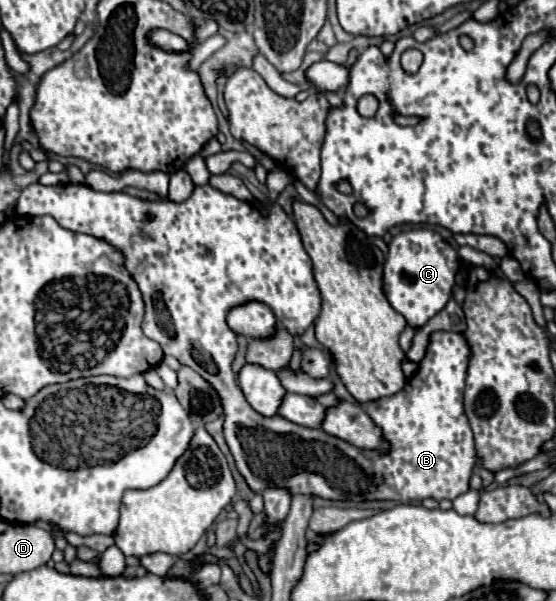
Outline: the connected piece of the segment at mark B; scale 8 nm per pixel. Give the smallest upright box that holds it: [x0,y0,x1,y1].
[16,184,476,502]

